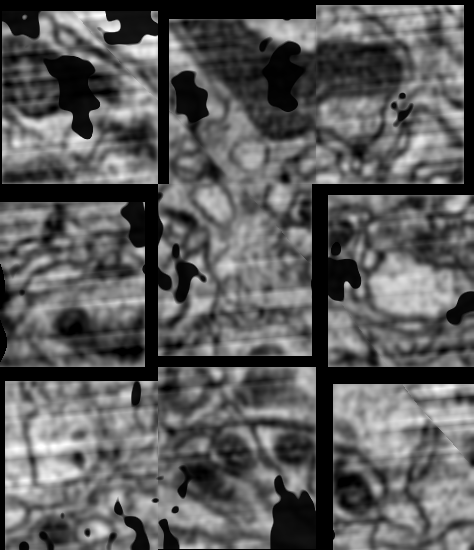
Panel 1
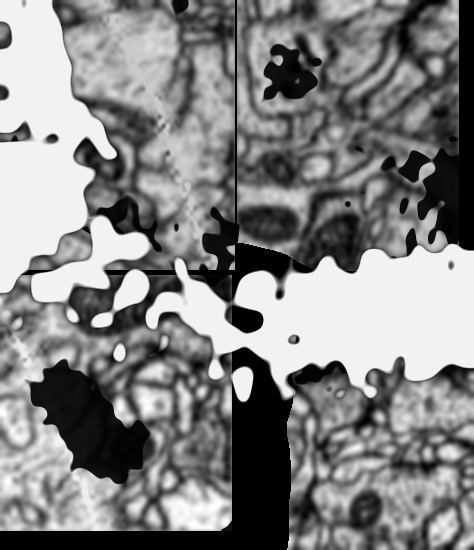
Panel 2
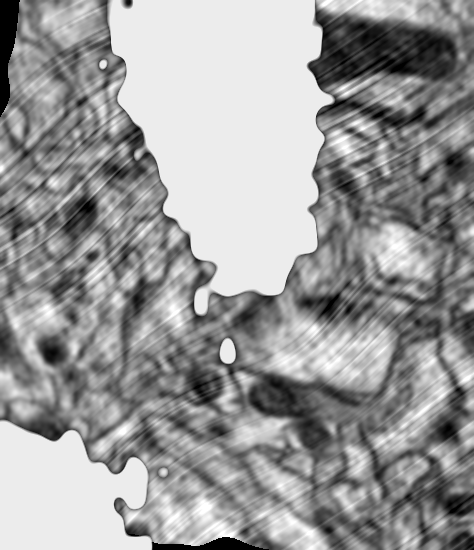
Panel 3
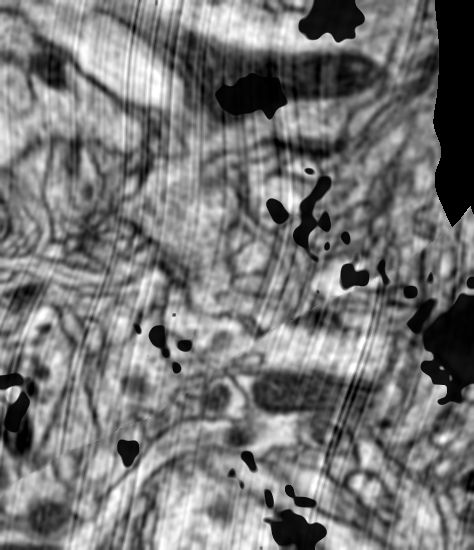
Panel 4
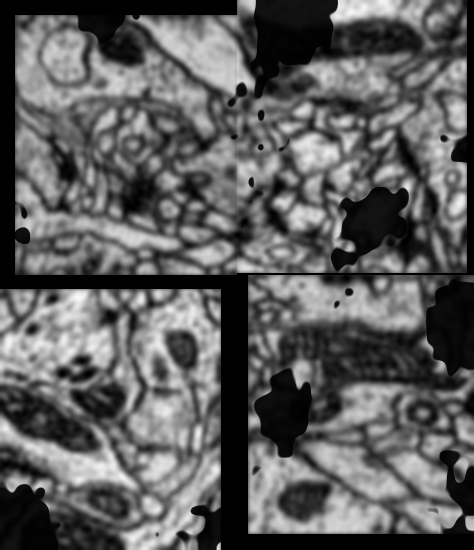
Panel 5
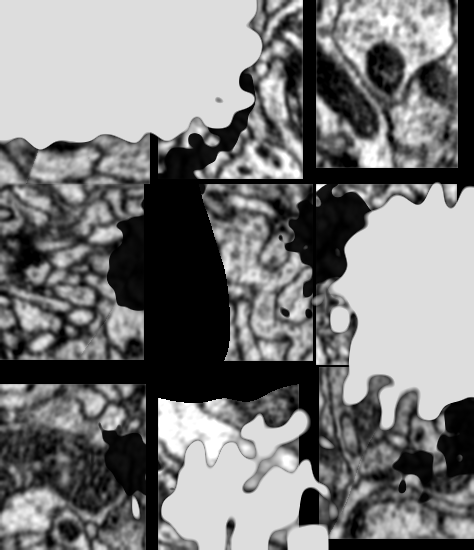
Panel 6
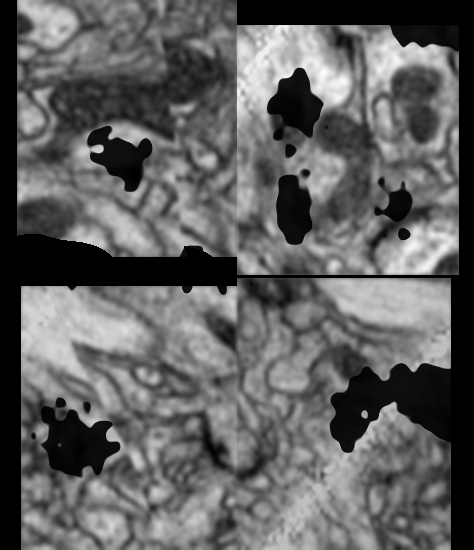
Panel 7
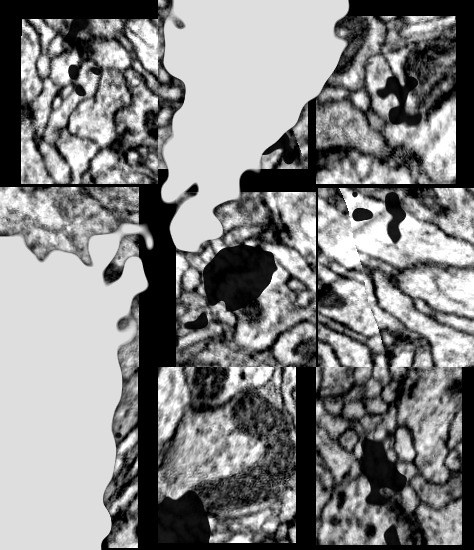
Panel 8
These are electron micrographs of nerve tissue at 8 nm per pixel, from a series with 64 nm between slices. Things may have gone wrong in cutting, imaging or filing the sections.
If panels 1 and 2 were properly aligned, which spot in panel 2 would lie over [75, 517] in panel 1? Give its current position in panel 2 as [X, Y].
[291, 152]

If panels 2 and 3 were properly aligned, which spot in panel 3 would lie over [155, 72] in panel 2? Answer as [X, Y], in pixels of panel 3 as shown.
[374, 375]

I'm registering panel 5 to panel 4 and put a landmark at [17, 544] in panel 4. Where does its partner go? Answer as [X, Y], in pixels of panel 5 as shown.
[71, 513]

